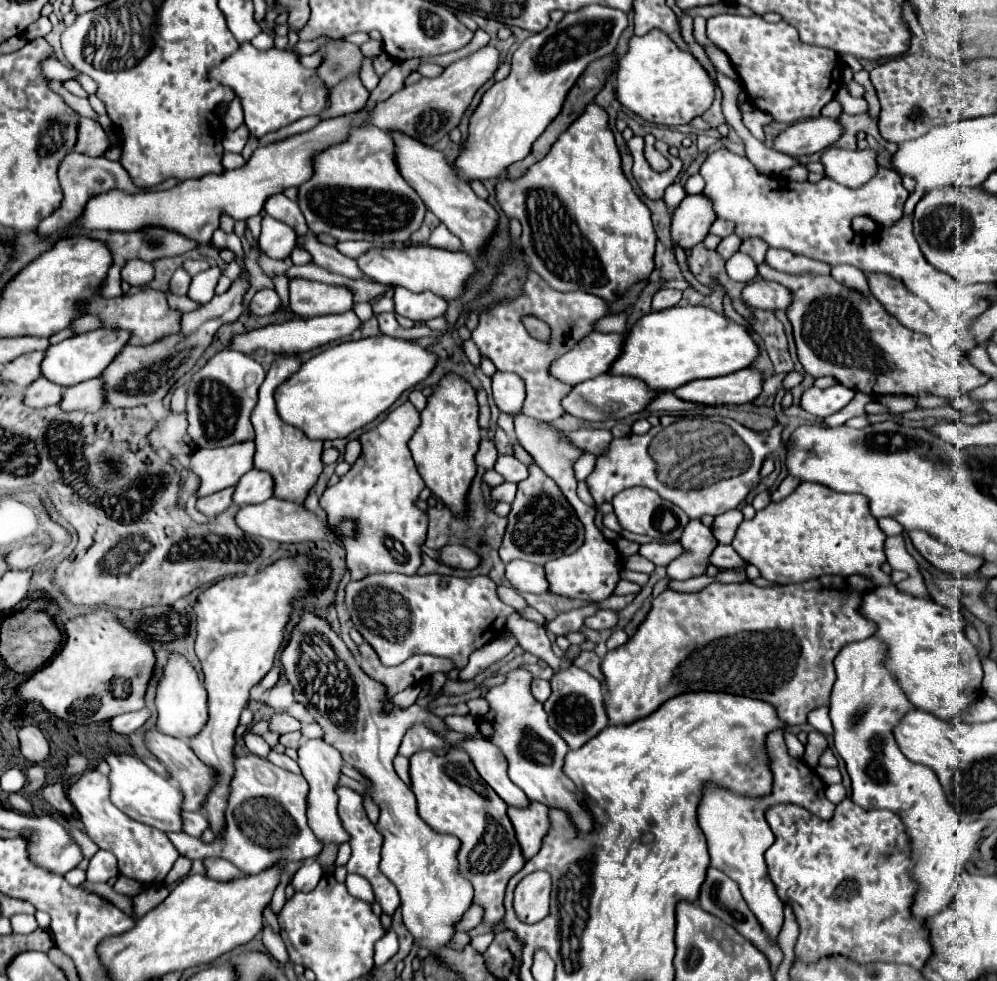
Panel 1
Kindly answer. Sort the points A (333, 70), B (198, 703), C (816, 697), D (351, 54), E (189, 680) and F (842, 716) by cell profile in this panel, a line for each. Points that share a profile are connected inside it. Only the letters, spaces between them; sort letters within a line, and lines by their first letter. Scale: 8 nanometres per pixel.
A D
B E
C
F

